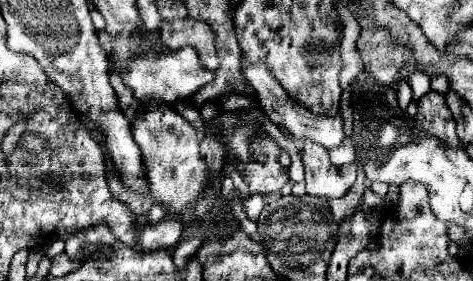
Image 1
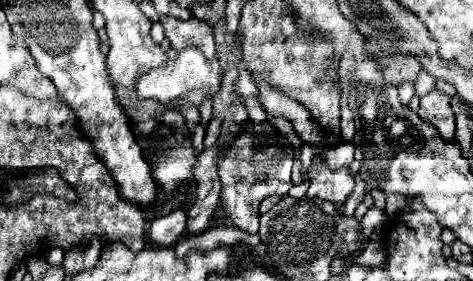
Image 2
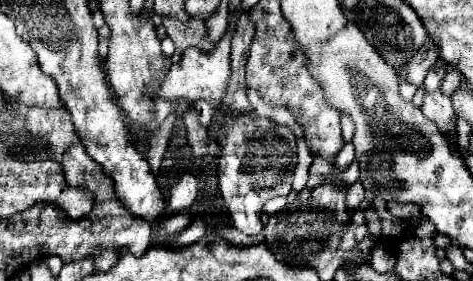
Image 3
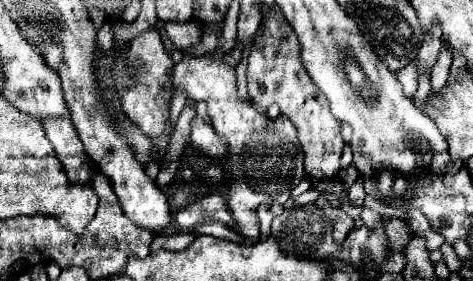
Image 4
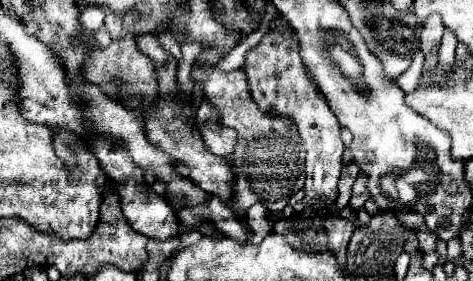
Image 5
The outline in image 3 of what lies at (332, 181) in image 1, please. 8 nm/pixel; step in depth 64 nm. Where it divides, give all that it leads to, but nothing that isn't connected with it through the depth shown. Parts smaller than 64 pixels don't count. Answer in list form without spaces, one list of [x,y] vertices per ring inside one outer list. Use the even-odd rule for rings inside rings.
[[[332,182],[320,184],[310,194],[312,208],[330,208],[330,210],[336,210],[338,220],[343,224],[348,223],[351,217],[343,217],[348,210],[348,207],[344,204],[344,198],[346,198],[344,190],[346,188],[348,186],[344,182],[340,182],[340,184],[332,184]]]

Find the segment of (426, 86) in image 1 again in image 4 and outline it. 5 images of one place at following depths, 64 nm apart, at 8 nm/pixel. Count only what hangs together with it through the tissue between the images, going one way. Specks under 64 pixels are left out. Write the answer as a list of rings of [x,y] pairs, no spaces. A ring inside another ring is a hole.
[[[442,50],[440,56],[438,56],[438,62],[434,64],[434,68],[430,72],[432,92],[438,92],[440,88],[444,88],[446,78],[448,78],[448,70],[450,70],[450,64],[452,64],[452,56],[448,56],[448,52]]]

